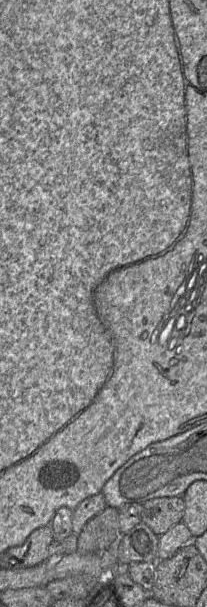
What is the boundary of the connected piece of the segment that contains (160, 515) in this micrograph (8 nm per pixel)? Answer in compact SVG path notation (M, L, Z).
M183 496L154 498L142 505L142 522L158 536L182 522L185 512Z

